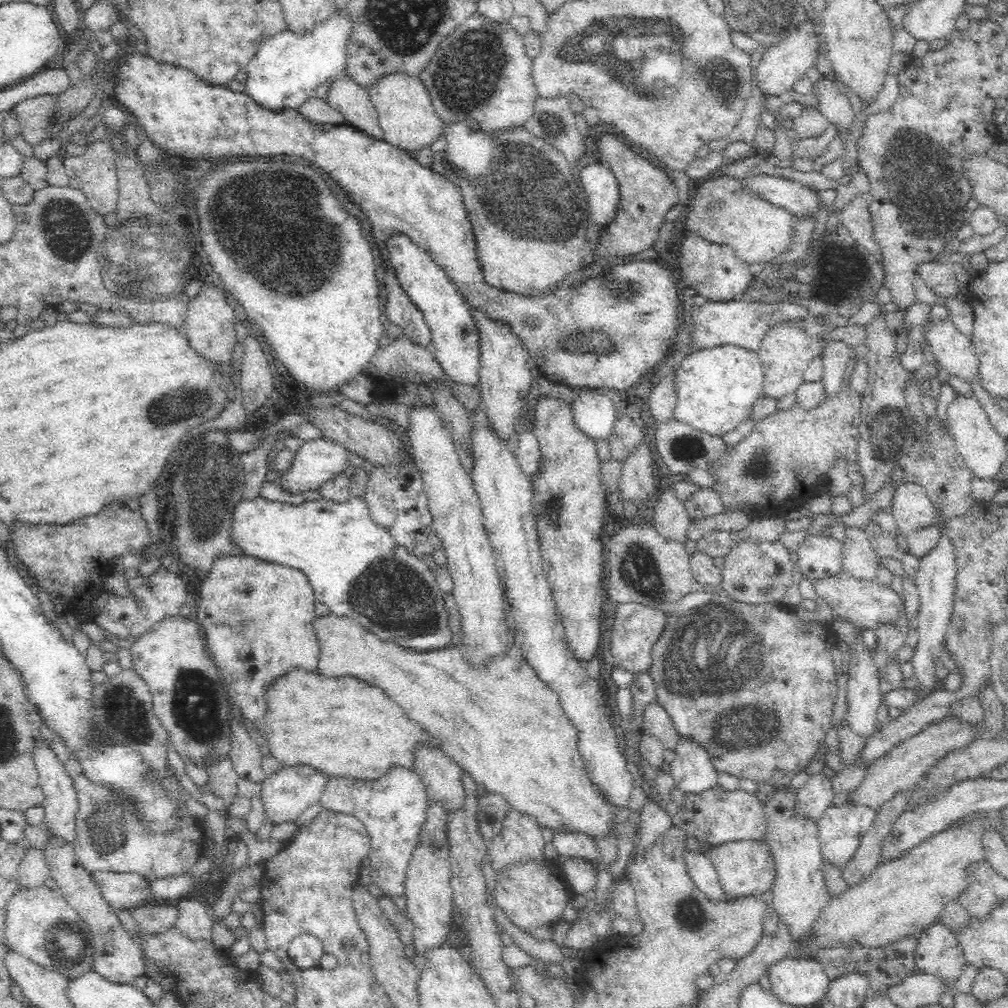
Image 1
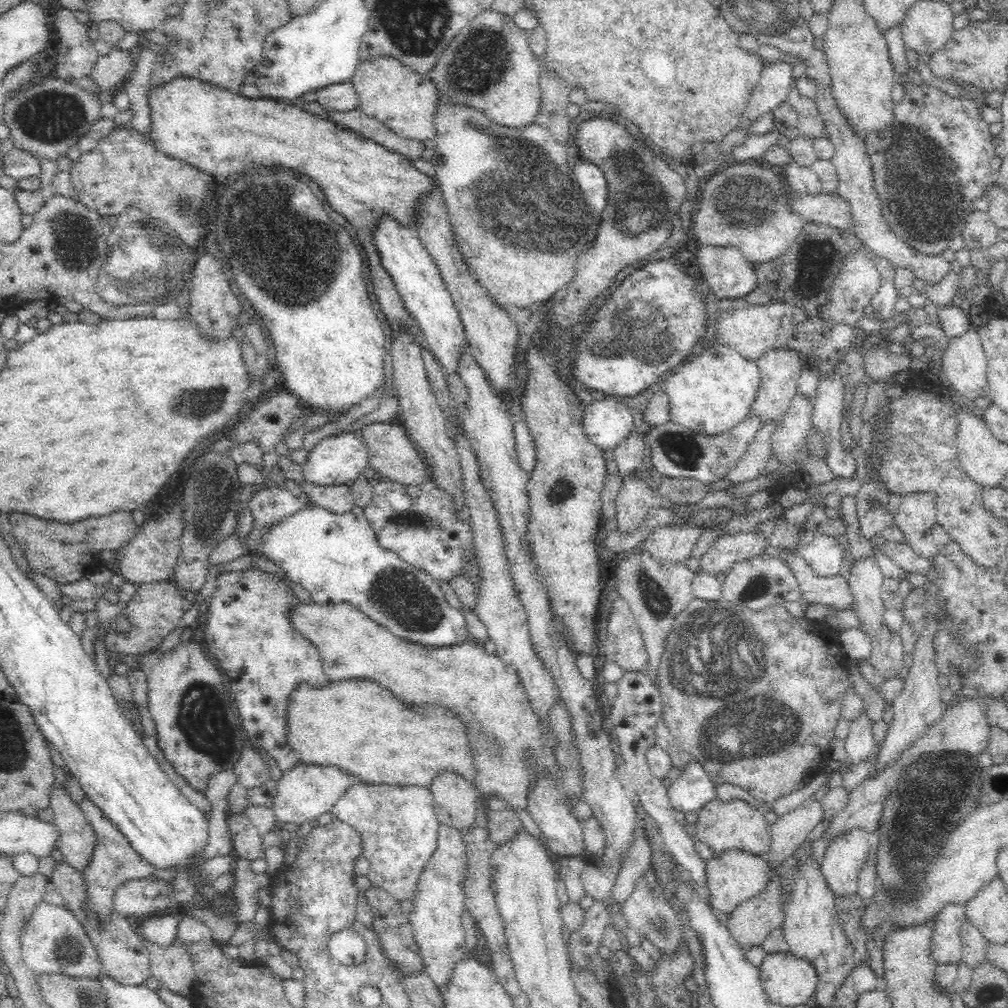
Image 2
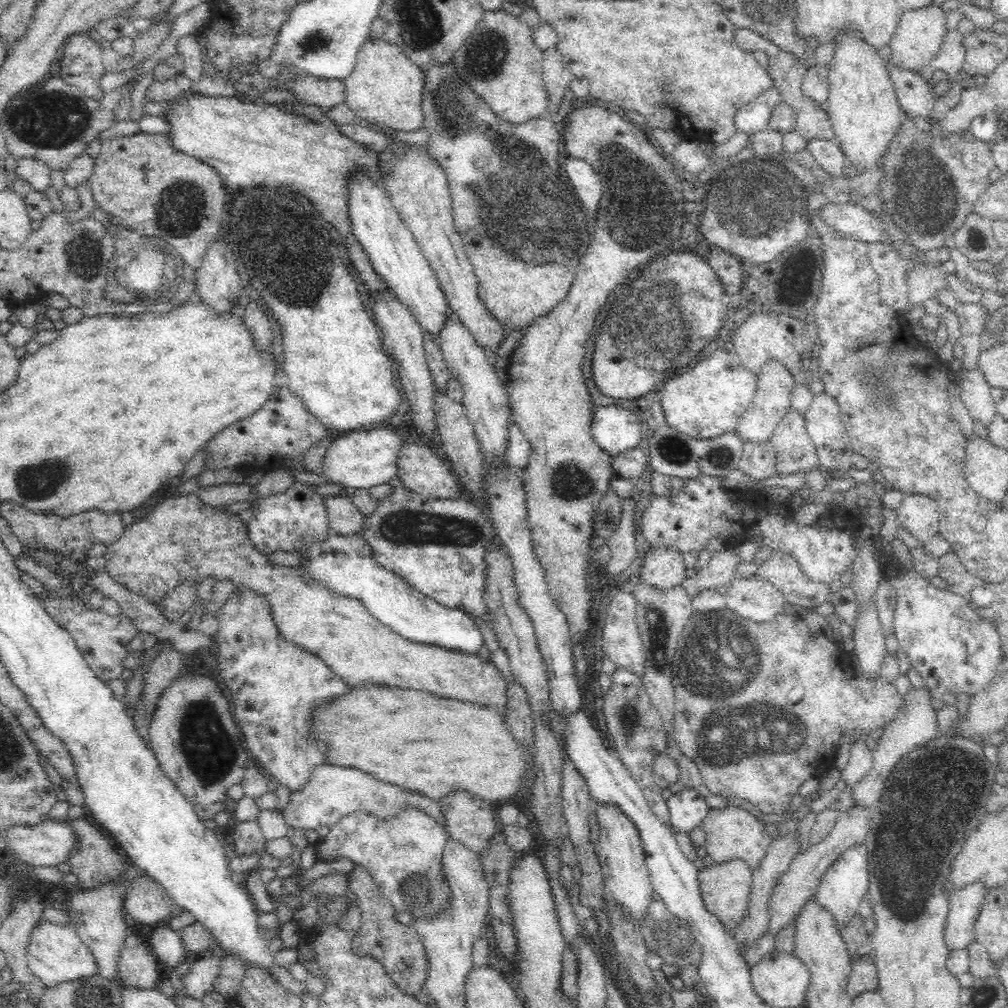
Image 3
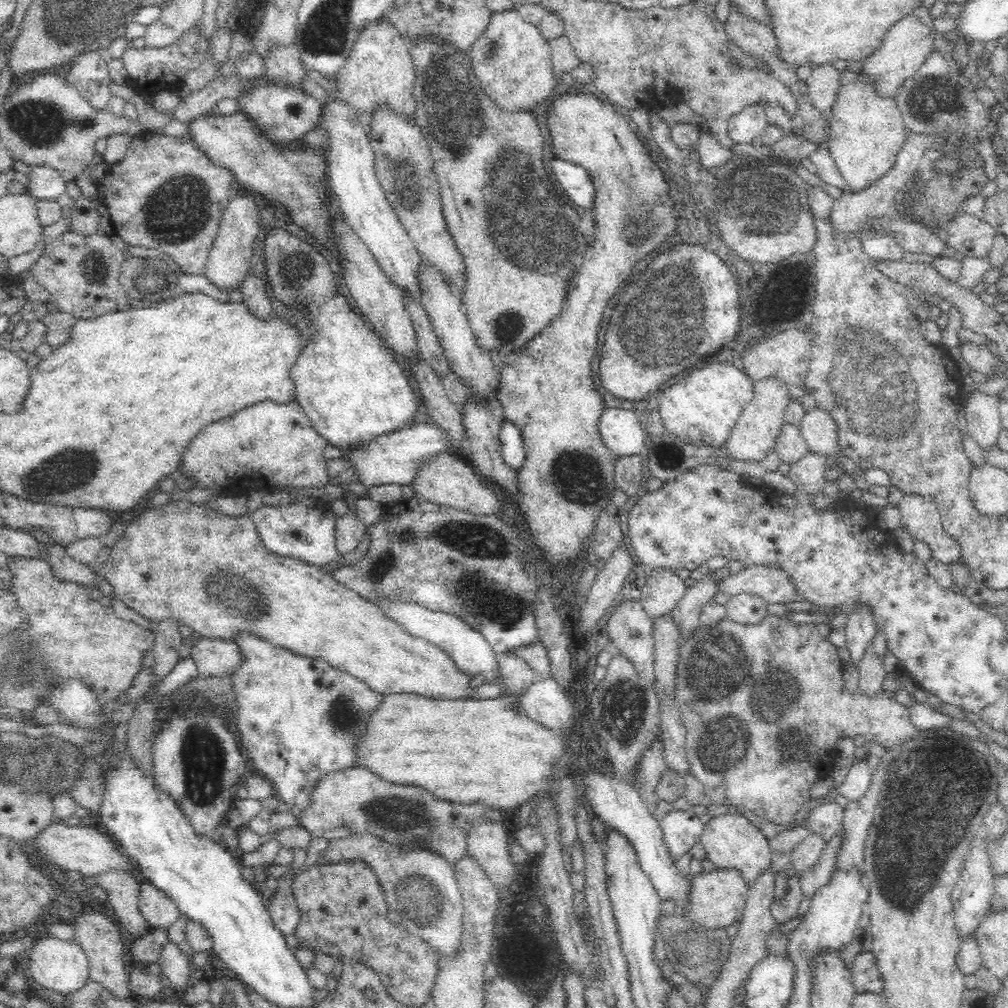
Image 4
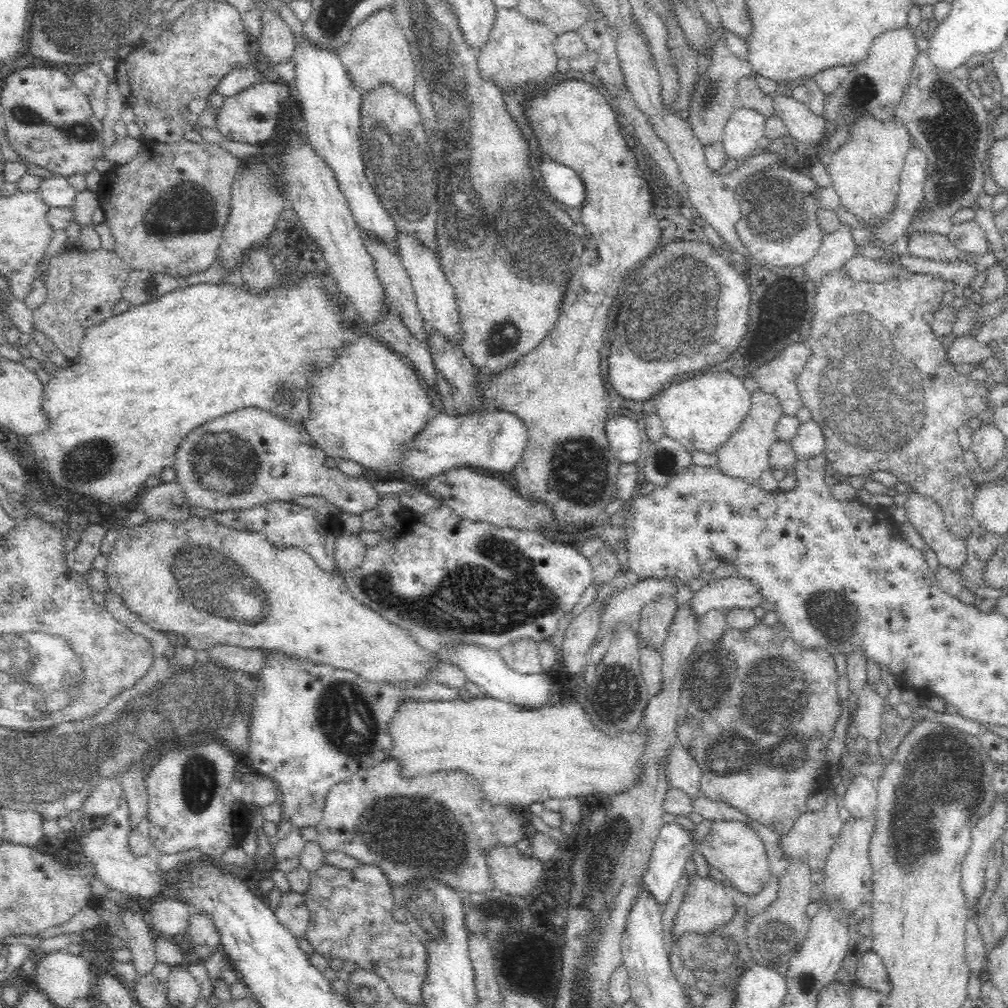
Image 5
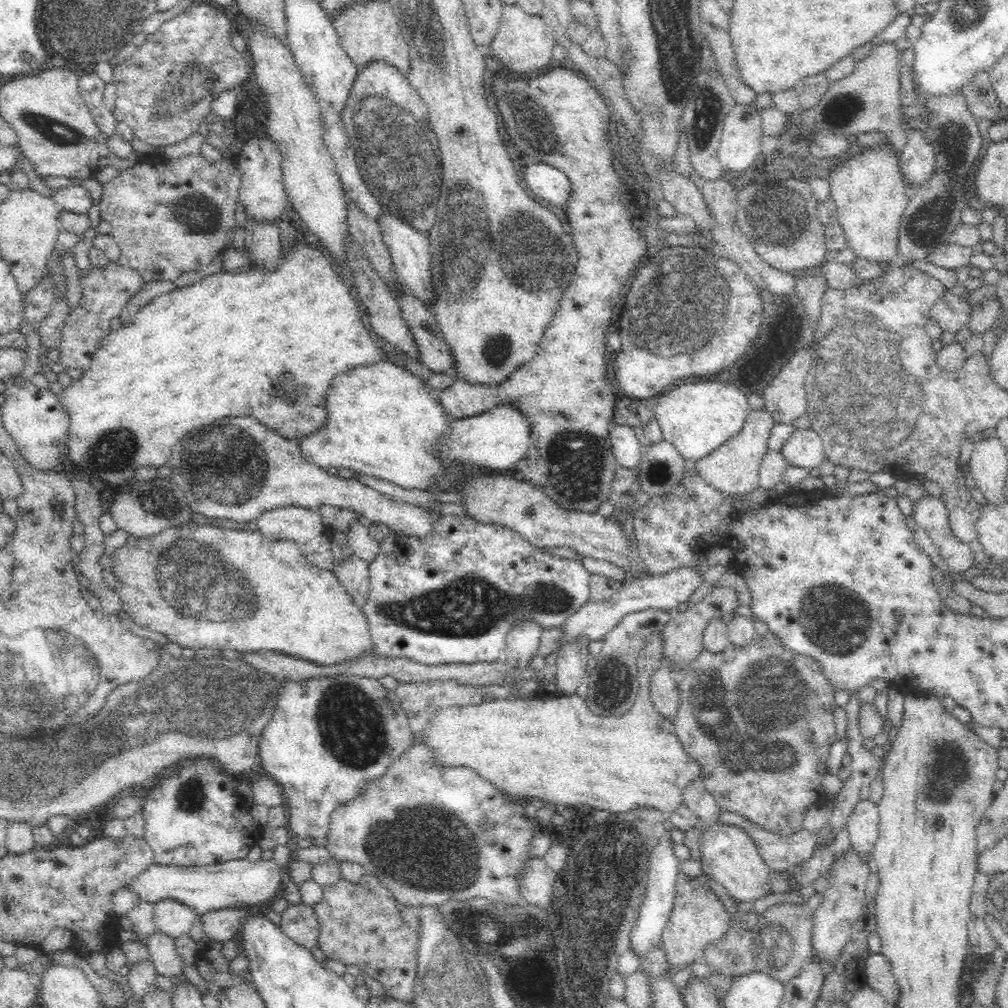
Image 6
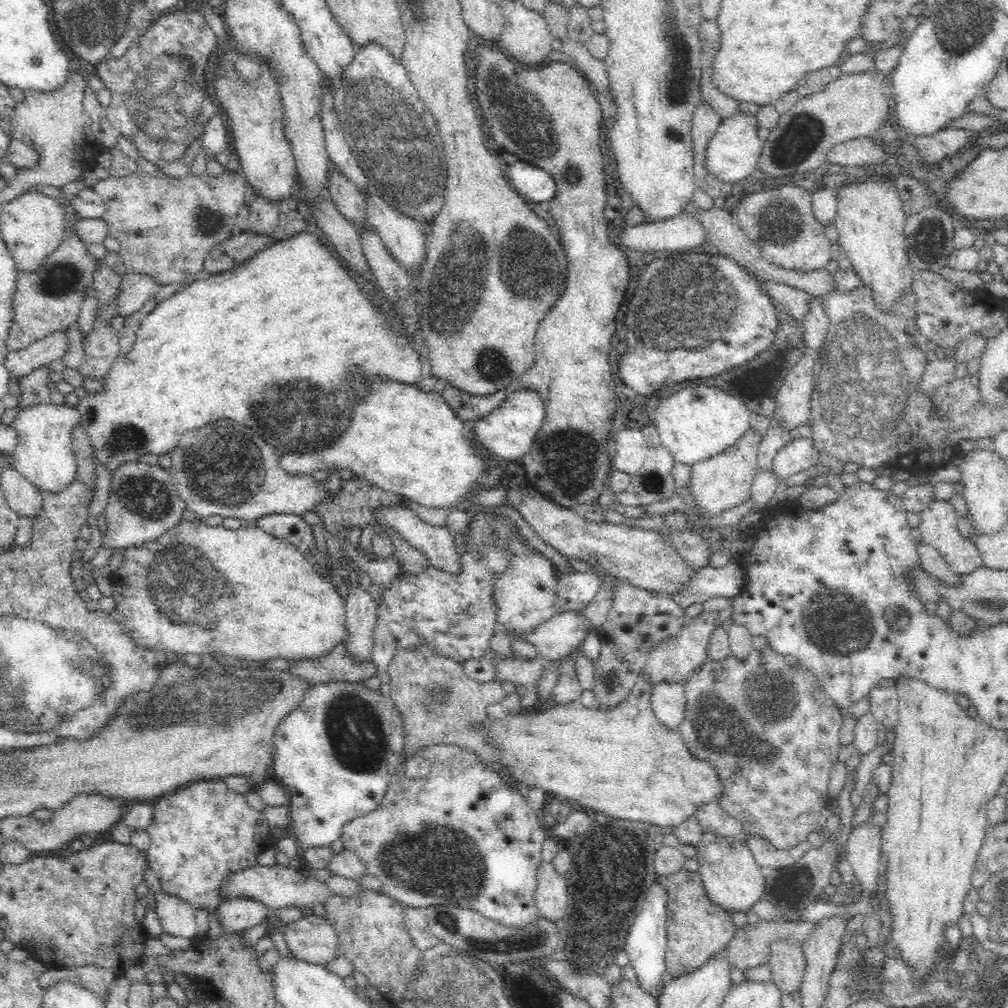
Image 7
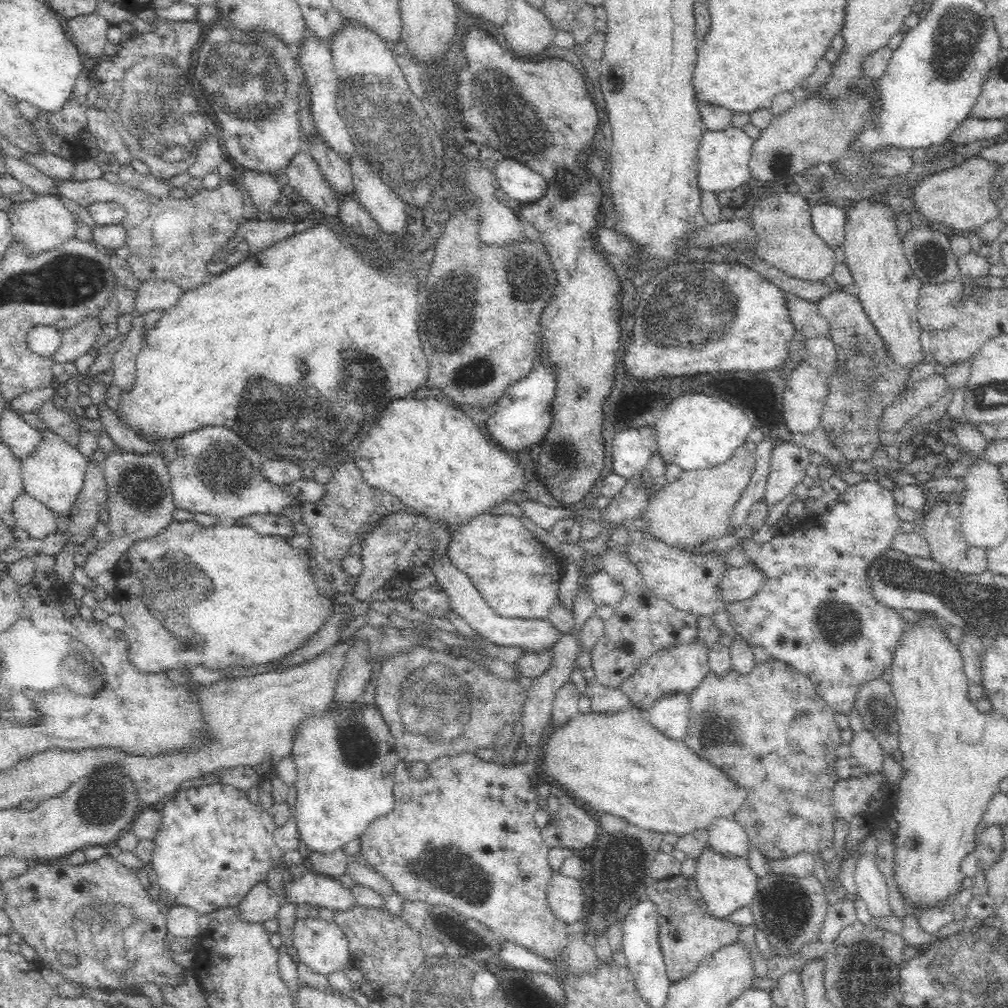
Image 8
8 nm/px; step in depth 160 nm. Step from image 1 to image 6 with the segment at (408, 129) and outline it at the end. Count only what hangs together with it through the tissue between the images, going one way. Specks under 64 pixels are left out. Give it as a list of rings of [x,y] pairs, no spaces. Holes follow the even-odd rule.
[[[370,1],[369,4],[346,10],[346,14],[342,14],[333,25],[338,44],[356,68],[361,70],[374,63],[386,63],[407,78],[411,69],[409,46],[387,1]]]

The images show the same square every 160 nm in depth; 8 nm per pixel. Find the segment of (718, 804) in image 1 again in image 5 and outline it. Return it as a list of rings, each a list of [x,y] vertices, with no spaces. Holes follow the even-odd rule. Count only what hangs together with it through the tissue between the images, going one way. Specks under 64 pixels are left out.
[[[716,820],[700,838],[698,851],[709,866],[722,872],[723,876],[732,881],[744,894],[755,895],[769,883],[771,870],[765,844],[744,821]]]

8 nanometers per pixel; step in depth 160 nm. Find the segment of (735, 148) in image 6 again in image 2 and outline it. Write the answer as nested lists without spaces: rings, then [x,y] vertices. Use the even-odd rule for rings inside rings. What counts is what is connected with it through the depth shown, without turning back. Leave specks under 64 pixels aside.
[[[777,61],[764,63],[753,88],[745,114],[759,118],[787,100],[790,87],[794,84],[794,63]]]

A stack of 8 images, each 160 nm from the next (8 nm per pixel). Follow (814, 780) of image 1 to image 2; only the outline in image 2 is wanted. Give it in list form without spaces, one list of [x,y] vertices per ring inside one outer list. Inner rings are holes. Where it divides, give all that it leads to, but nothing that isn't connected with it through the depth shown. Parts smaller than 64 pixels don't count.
[[[813,794],[804,798],[794,810],[779,816],[770,828],[771,848],[766,854],[769,862],[786,858],[796,844],[823,822],[824,816],[823,799],[818,800]]]

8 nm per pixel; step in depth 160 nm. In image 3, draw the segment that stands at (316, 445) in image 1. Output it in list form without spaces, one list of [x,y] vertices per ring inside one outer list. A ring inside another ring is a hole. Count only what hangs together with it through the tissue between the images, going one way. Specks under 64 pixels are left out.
[[[364,428],[340,432],[332,442],[325,441],[326,452],[320,458],[320,476],[327,483],[338,484],[343,489],[347,486],[370,488],[374,484],[386,483],[395,478],[394,450],[398,448],[400,438],[403,438],[402,433],[394,429]]]

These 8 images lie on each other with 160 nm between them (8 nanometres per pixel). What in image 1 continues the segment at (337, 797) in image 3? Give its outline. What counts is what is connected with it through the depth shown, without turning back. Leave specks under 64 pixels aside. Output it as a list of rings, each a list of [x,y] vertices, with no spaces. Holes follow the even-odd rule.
[[[304,765],[281,768],[272,775],[268,775],[260,783],[258,794],[263,802],[264,821],[273,826],[292,822],[302,810],[306,810],[312,802],[320,798],[324,784],[326,784],[326,776]]]

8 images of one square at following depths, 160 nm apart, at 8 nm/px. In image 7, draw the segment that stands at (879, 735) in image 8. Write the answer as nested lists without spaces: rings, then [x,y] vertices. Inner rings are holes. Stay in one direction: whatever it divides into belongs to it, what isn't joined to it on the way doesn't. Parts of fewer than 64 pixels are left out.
[[[880,684],[869,693],[870,709],[880,724],[895,728],[899,724],[900,698],[893,684]]]

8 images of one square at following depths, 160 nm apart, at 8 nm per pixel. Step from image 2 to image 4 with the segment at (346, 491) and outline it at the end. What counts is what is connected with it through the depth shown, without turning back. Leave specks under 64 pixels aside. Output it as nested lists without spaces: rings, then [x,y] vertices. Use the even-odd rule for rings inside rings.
[[[348,510],[346,514],[335,515],[335,546],[339,553],[349,553],[355,549],[364,536],[365,522],[356,512]]]

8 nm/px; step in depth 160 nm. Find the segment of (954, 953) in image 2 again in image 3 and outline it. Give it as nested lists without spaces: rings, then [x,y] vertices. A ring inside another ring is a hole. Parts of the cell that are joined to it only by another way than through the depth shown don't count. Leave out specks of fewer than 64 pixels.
[[[970,885],[947,897],[949,910],[942,940],[948,952],[966,949],[970,941],[975,939],[974,918],[986,892],[987,888]]]

